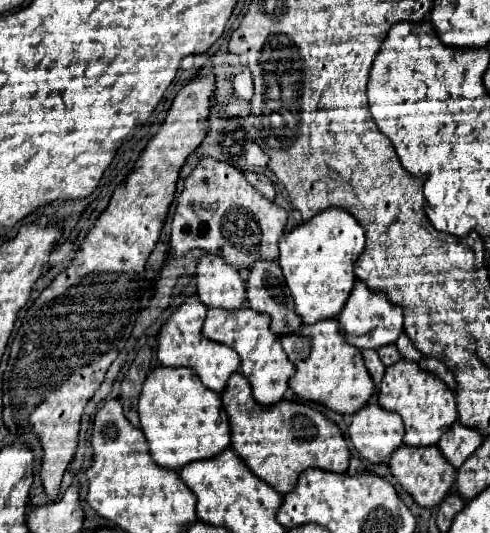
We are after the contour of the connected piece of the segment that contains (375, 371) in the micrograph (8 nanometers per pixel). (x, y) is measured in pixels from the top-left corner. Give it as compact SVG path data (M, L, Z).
M363 350L363 358L365 358L365 366L367 366L375 386L379 386L381 380L383 380L383 372L385 372L385 366L383 366L381 358L377 356L375 350Z

